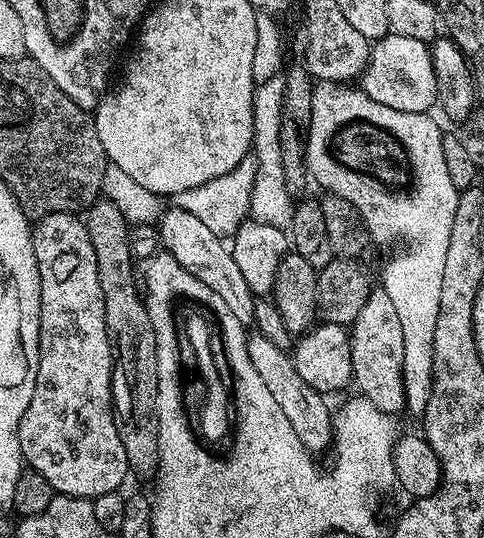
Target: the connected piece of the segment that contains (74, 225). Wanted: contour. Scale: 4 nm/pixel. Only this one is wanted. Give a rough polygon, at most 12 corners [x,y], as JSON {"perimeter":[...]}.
{"perimeter":[[35,220],[23,462],[93,500],[130,472],[85,220]]}

